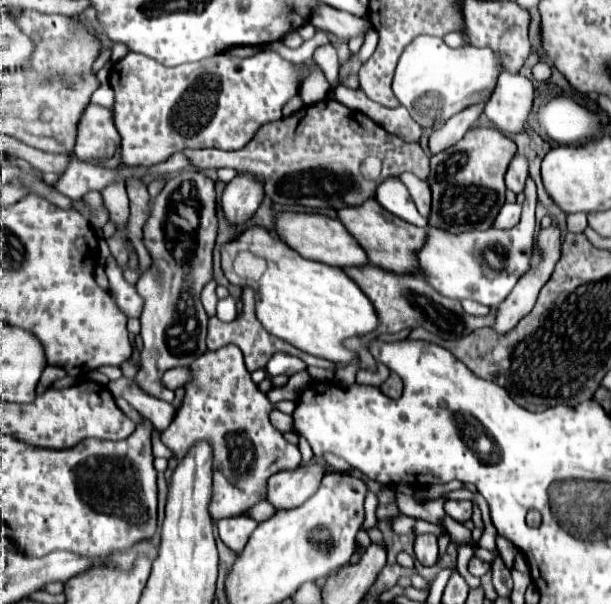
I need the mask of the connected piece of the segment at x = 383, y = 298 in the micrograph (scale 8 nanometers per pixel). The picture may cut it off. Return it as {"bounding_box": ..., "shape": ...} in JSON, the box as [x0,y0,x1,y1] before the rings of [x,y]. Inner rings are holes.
{"bounding_box":[335,264,497,386],"shape":[[[365,264],[365,266],[349,266],[343,268],[343,272],[355,280],[355,284],[363,290],[363,294],[371,300],[371,304],[375,306],[375,312],[379,316],[379,326],[377,330],[373,330],[371,334],[367,334],[361,338],[353,337],[346,339],[344,345],[347,349],[356,352],[359,355],[360,363],[355,366],[346,366],[335,372],[335,381],[342,386],[351,386],[355,383],[355,375],[361,369],[377,371],[377,363],[367,348],[367,344],[381,336],[381,334],[395,334],[403,328],[415,328],[415,326],[423,326],[429,332],[441,336],[443,340],[457,340],[463,338],[467,334],[471,334],[477,328],[483,326],[493,326],[495,324],[495,316],[497,316],[497,308],[491,308],[491,312],[483,318],[471,316],[461,308],[459,300],[451,300],[451,298],[441,298],[441,294],[437,294],[435,290],[431,290],[431,286],[427,286],[427,282],[419,276],[413,274],[393,274],[387,272],[379,266],[373,264]]]}

